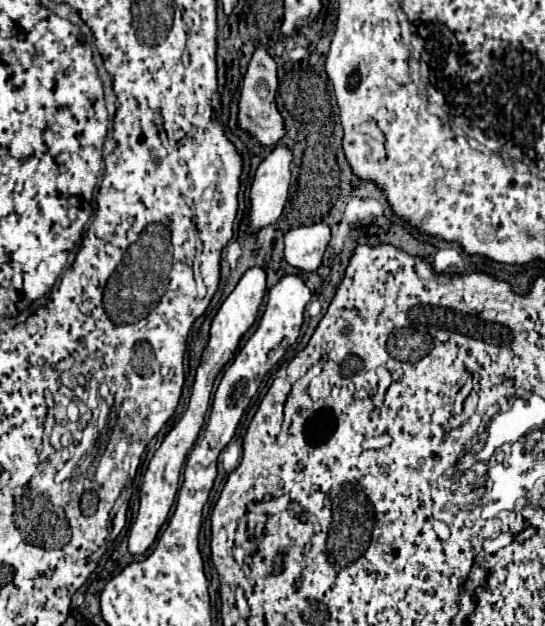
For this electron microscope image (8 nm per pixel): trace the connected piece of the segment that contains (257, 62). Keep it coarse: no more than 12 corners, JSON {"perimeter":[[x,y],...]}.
{"perimeter":[[263,47],[243,77],[239,127],[267,147],[285,135],[277,65]]}

